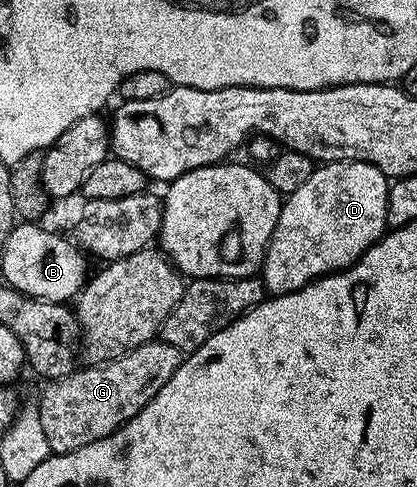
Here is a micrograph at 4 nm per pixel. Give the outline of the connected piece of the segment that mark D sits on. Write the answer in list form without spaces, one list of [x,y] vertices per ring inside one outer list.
[[[346,161],[343,163],[321,163],[314,166],[309,180],[295,193],[284,196],[279,221],[271,233],[271,241],[265,250],[265,261],[261,264],[259,278],[270,296],[286,295],[322,275],[344,271],[360,259],[361,254],[372,243],[386,234],[387,193],[390,180],[375,165]]]

